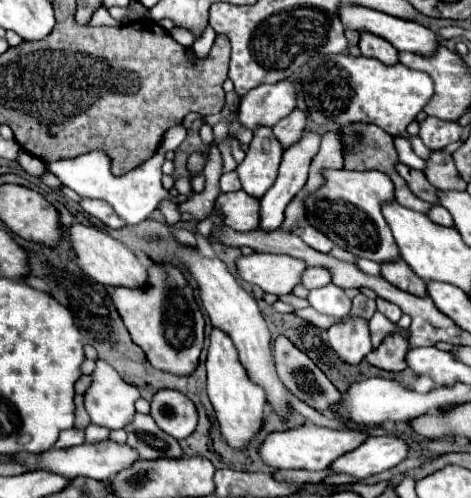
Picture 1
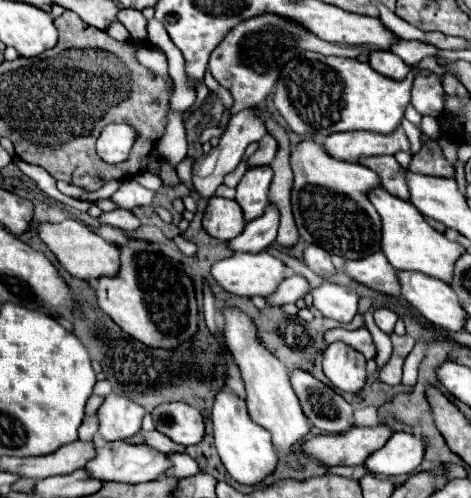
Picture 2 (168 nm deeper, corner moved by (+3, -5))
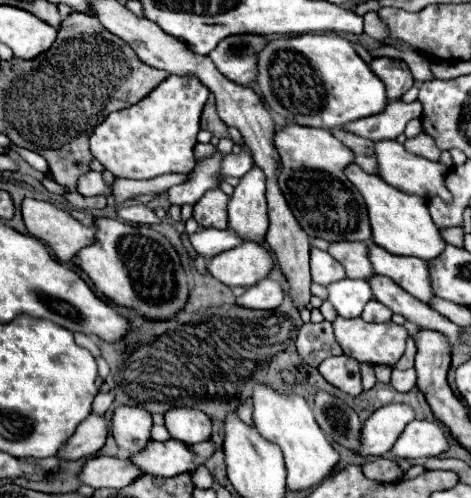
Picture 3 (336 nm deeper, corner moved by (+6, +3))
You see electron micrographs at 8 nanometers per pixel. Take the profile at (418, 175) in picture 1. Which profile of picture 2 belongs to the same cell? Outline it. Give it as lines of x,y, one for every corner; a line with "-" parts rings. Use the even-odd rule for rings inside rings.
393,156
359,158
359,162
379,174
381,186
383,186
389,194
393,194
393,196
397,196
397,198
401,198
401,200
409,200
405,168
401,168
399,162
397,162

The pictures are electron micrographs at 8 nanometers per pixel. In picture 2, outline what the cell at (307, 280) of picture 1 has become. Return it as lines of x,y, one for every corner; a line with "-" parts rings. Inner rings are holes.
293,274
293,276
289,276
287,280
283,280
283,282
279,284
277,292
275,292
271,298
267,298
267,302
269,302
271,306
281,306
281,304
287,304
287,302
297,302
297,300
303,298
309,290
311,290
309,280
303,278
303,276

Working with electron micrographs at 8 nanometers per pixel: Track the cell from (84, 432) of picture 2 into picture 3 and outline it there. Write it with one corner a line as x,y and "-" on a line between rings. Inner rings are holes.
98,392
98,396
94,398
94,404
92,404
92,414
104,416
112,402
114,402
114,394
112,392

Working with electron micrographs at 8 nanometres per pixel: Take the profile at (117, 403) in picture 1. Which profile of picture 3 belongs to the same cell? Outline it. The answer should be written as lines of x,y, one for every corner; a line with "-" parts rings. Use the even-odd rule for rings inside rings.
118,406
112,416
112,436
126,454
140,452
150,440
152,414
136,406

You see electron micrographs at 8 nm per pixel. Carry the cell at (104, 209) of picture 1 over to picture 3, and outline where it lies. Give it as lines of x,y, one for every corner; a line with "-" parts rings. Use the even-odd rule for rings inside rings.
144,204
120,208
118,218
122,218
124,222
136,222
136,224
158,224
160,222
160,218

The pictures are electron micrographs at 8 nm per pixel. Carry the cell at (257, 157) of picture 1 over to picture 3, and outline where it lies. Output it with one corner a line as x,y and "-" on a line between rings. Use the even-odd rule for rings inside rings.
252,168
240,178
228,204
228,228
234,230
242,240
264,242
268,232
266,200
264,200
264,172

